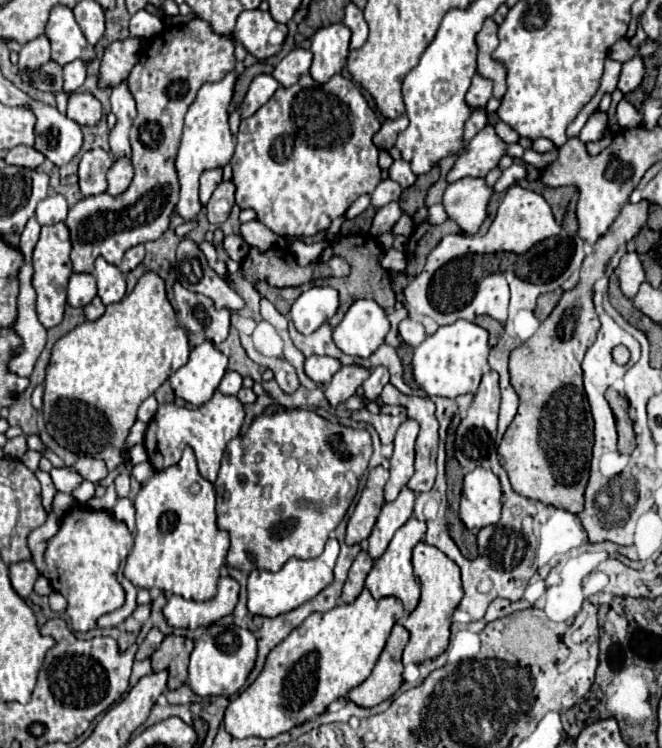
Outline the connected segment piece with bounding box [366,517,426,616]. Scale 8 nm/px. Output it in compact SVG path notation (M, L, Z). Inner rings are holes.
M410 517L392 537L386 553L374 561L372 571L366 577L366 589L372 593L374 599L382 599L382 597L398 597L402 601L405 614L408 616L418 605L420 601L420 585L412 573L412 549L416 543L420 543L426 535L426 523L418 521L416 517Z

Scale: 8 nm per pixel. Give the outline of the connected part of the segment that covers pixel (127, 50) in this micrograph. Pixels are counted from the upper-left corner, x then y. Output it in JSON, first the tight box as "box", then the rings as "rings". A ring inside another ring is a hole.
{"box":[98,37,142,89],"rings":[[[128,37],[122,41],[110,43],[100,61],[98,87],[114,89],[120,83],[124,83],[128,79],[132,67],[138,63],[140,55],[142,55],[142,39]]]}

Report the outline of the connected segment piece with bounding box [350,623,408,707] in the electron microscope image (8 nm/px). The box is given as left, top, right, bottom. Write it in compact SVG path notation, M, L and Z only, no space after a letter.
M396 623L372 675L350 691L350 699L360 707L374 707L390 699L402 685L402 651L408 643L408 631Z

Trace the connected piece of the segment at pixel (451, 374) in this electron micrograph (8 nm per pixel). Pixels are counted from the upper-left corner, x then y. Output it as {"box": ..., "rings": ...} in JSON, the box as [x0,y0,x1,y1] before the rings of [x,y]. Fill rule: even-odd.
{"box":[412,319,490,399],"rings":[[[458,319],[452,325],[438,327],[434,335],[428,335],[416,349],[412,357],[414,381],[426,391],[428,397],[440,395],[454,399],[458,395],[476,393],[480,385],[480,377],[490,369],[488,367],[488,331],[476,323]]]}

